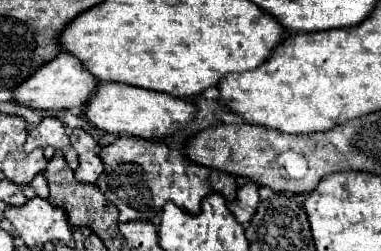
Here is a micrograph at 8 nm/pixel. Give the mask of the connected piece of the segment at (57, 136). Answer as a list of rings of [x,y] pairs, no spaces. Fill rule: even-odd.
[[[45,118],[41,124],[31,128],[23,150],[33,152],[35,148],[45,148],[45,146],[53,146],[53,148],[61,150],[65,160],[67,160],[67,164],[69,164],[69,168],[77,170],[77,154],[71,148],[71,142],[69,142],[65,126],[57,118]]]

